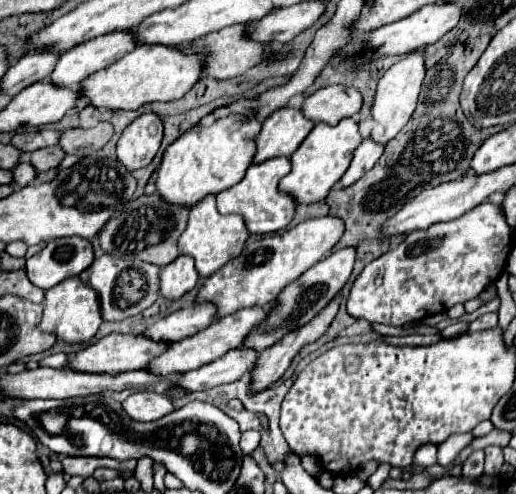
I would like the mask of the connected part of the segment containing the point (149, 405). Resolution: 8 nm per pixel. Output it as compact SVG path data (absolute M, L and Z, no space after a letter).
M136 391L122 403L122 407L134 421L140 423L156 421L174 409L166 395L158 395L154 391Z

